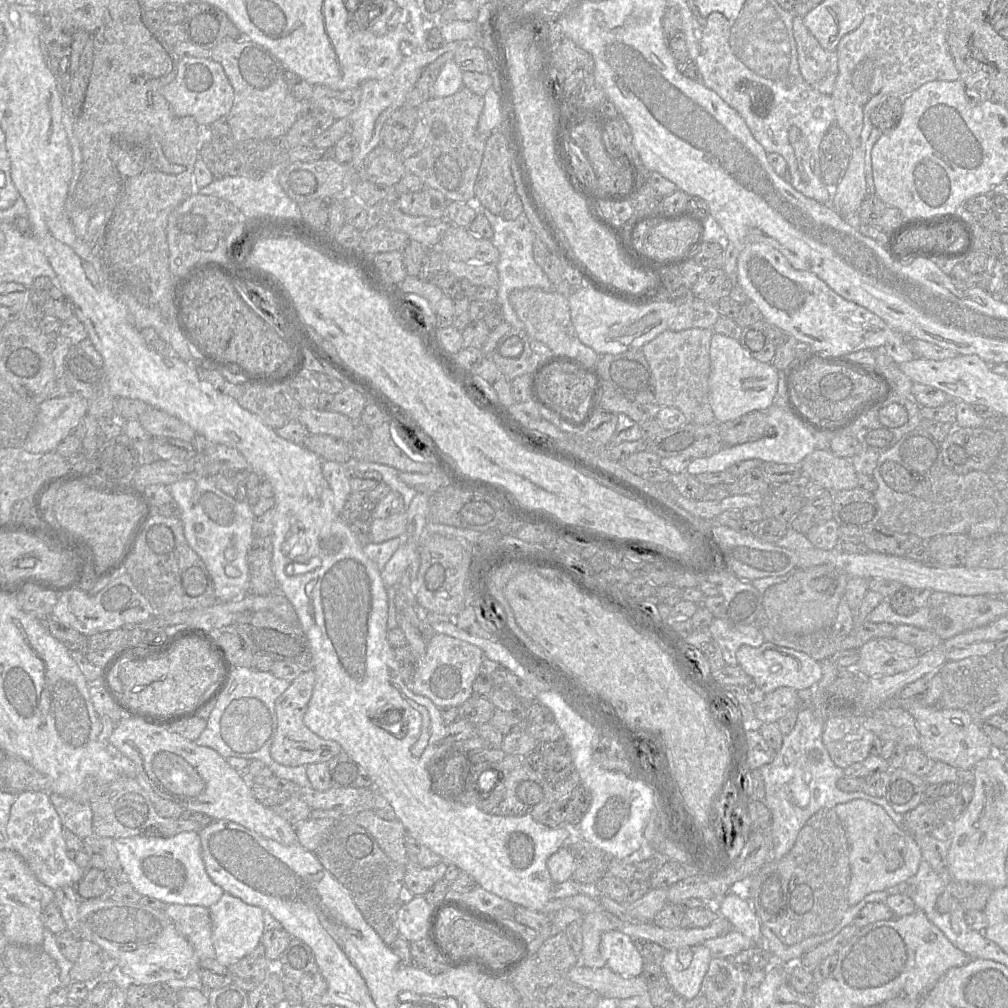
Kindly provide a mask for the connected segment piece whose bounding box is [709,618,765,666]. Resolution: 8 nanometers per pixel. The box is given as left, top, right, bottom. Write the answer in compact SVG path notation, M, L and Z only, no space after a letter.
M714 618L709 629L722 651L727 666L738 665L736 653L742 645L759 647L765 642L755 624L733 625L726 619Z

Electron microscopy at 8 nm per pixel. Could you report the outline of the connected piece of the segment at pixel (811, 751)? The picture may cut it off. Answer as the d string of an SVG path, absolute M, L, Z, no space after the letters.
M814 688L811 707L798 712L794 728L783 736L780 751L775 754L771 763L759 768L765 786L764 803L772 815L769 830L772 838L770 859L781 859L792 849L802 827L818 810L834 808L852 800L867 800L881 806L899 828L907 831L904 816L893 810L885 797L873 797L862 791L846 793L837 787L837 781L845 775L844 769L834 764L822 741L826 721L820 718L824 702L825 695L816 693Z

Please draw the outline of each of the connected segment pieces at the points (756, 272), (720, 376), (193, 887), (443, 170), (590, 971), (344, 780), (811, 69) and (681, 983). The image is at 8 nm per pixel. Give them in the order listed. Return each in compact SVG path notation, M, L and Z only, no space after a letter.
M750 243L741 250L737 258L737 282L749 300L759 308L765 323L779 327L798 342L809 344L813 354L846 356L859 350L872 350L888 343L907 340L876 314L838 295L815 274L793 268L780 251L768 244Z
M714 333L710 343L709 399L715 419L725 423L753 411L764 411L774 404L780 373L771 363L752 358L738 340Z
M182 832L173 837L161 836L134 836L114 840L123 870L123 879L126 879L136 892L142 896L156 898L165 904L198 905L209 908L225 893L213 883L206 872L201 854L201 841L198 832Z
M462 87L458 92L451 96L442 97L442 98L430 98L429 100L423 102L417 108L417 122L413 130L412 136L409 142L404 146L402 150L399 151L400 158L407 170L417 175L424 184L424 187L430 187L441 192L449 201L456 201L462 203L474 203L475 201L475 183L478 176L479 168L482 163L484 148L486 143L486 138L480 138L480 135L477 131L477 125L480 118L480 115L483 111L484 99L483 97L475 94L466 87Z
M577 964L569 970L568 979L603 998L619 1000L649 993L649 984L640 975L631 978L622 977L607 966L589 968Z
M344 751L327 762L333 788L370 788L372 780L366 770Z
M800 16L793 18L793 36L804 80L820 93L831 95L838 75L836 50L824 49L805 27Z
M703 944L665 950L662 973L675 993L689 1001L698 994L710 961L710 951Z

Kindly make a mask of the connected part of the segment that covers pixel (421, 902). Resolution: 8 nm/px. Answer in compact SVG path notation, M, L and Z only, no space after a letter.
M414 896L409 903L402 905L397 913L399 936L409 943L425 939L430 910L424 896Z

